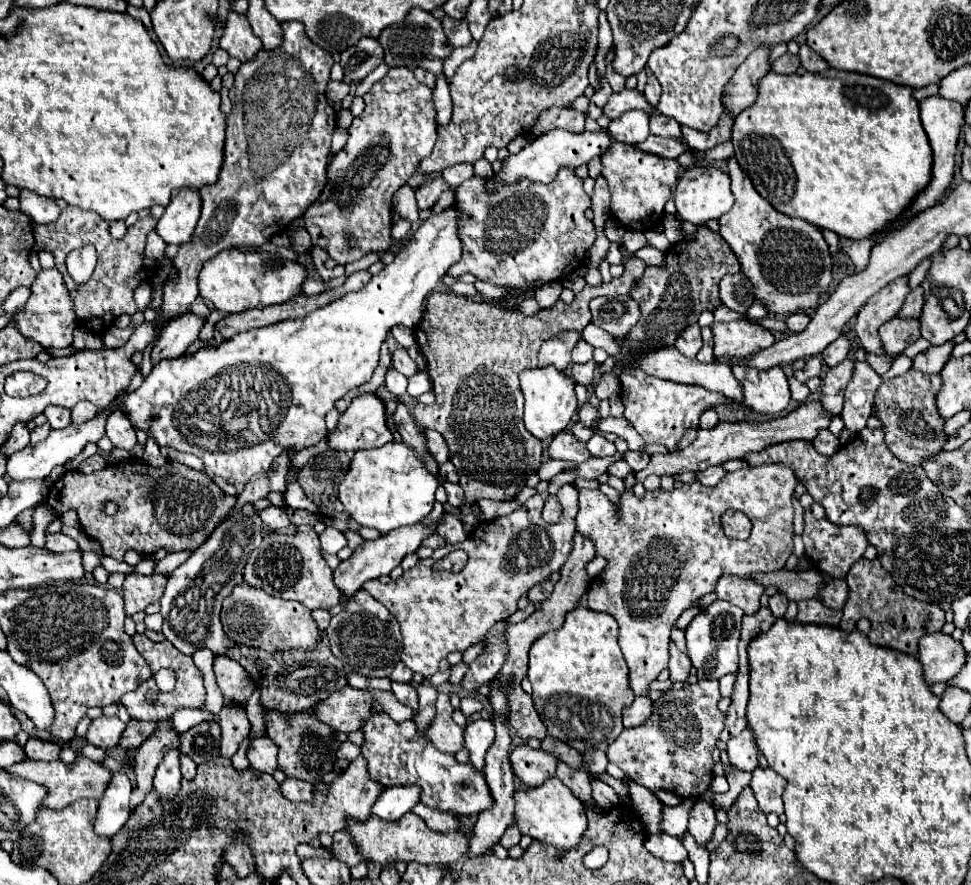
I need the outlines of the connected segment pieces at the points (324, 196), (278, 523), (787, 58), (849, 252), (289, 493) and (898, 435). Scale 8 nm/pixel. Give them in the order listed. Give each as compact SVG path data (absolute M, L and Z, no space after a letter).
M390 68L388 74L364 94L366 108L354 118L348 128L348 142L342 152L334 156L334 162L328 168L330 184L322 190L320 198L306 210L306 230L312 236L312 246L324 248L338 264L350 264L360 260L370 252L386 252L392 244L392 194L404 186L404 182L414 174L422 158L426 158L436 142L436 110L432 106L432 90L418 82L408 68Z
M270 506L266 510L260 512L260 518L264 522L264 526L270 530L270 532L278 532L286 526L290 526L290 520L286 516L286 512L280 508L280 506Z
M784 54L778 60L774 60L772 70L778 74L794 74L800 68L800 58L796 54Z
M838 236L838 240L840 240L840 250L852 260L856 272L860 272L866 266L866 262L868 262L872 242L868 238L852 240L852 238L844 238L844 236Z
M290 482L290 484L288 484L288 490L286 490L286 502L288 502L290 508L302 508L302 510L314 512L314 514L320 516L320 520L322 520L322 514L318 512L318 506L314 506L314 504L306 498L306 494L302 492L302 488L300 488L298 482Z
M910 368L906 374L884 382L876 392L874 408L876 418L882 422L886 446L894 456L898 456L906 464L918 466L926 458L938 454L946 444L946 434L942 430L944 418L938 416L934 402L940 386L942 386L940 374L924 374L920 370Z

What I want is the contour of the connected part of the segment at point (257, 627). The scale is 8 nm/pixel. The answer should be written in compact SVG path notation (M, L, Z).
M246 582L238 584L230 592L230 596L226 596L220 620L226 636L232 642L262 648L266 652L288 648L314 648L320 638L320 630L304 604L274 598Z

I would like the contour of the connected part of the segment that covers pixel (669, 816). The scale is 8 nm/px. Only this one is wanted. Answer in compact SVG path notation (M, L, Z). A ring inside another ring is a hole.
M684 800L678 806L664 806L662 808L662 824L660 830L662 834L670 834L670 836L682 836L686 832L686 824L688 824L688 814L692 808L694 800Z

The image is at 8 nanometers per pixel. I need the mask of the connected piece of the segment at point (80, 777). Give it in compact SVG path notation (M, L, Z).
M78 756L74 764L64 764L62 760L56 760L56 762L38 762L38 760L24 760L24 762L18 762L18 764L12 764L10 766L10 774L12 776L22 776L24 780L30 780L30 782L36 782L36 784L42 784L48 792L46 792L46 800L42 800L42 806L44 808L52 808L52 810L60 810L80 798L94 798L94 800L100 800L108 782L110 782L110 776L112 772L108 772L106 768L102 768L98 762L92 762L84 756Z

